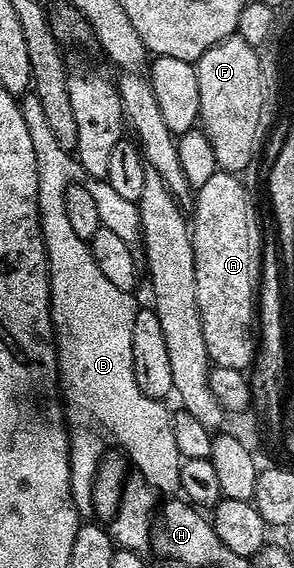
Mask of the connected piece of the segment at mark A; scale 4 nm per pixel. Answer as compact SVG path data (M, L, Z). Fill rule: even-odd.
M217 171L214 175L210 175L210 179L206 179L206 183L202 183L195 190L194 193L194 202L196 201L196 206L193 207L192 213L190 209L190 228L192 231L192 243L194 251L194 283L196 284L196 290L198 291L198 311L200 312L200 318L202 319L202 336L206 338L206 351L208 352L209 362L213 366L221 365L222 367L230 367L231 369L239 369L241 371L247 370L249 366L253 364L256 360L256 347L258 344L258 333L254 326L258 321L258 290L260 287L260 246L262 244L262 236L260 237L260 221L256 218L256 209L252 206L252 197L248 194L248 189L246 186L240 182L241 178L235 173L225 173L223 171Z

